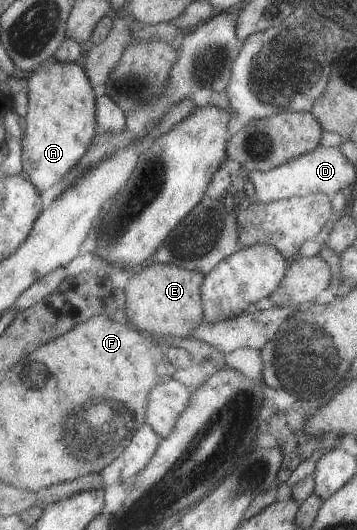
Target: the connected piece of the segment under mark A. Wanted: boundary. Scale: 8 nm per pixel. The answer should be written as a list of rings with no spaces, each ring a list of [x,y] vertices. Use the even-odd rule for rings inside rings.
[[[48,59],[49,67],[28,74],[26,129],[21,140],[24,175],[41,193],[56,185],[88,151],[97,135],[97,99],[81,64]]]

